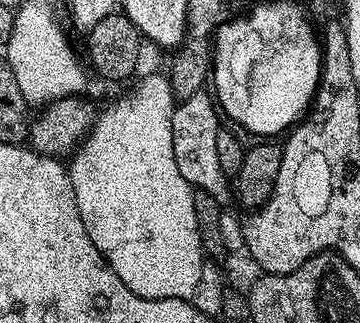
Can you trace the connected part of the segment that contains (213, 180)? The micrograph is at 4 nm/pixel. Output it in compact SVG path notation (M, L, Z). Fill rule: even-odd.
M202 90L191 97L180 99L175 105L173 122L173 154L177 162L177 170L181 170L181 178L185 178L192 189L207 192L220 202L232 199L233 192L227 189L229 177L223 172L221 162L217 162L217 138L221 131L220 113L212 93Z

